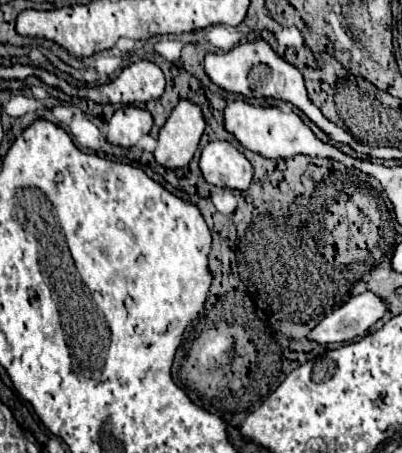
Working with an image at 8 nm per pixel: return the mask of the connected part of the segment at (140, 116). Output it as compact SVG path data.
M136 105L120 107L108 121L108 141L122 147L132 147L154 125L154 117L148 109Z

